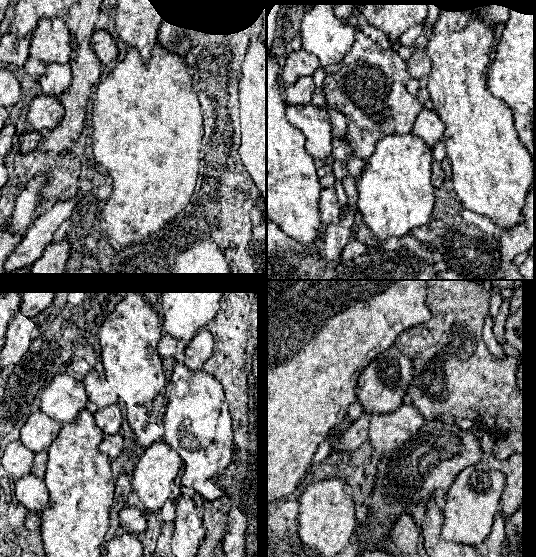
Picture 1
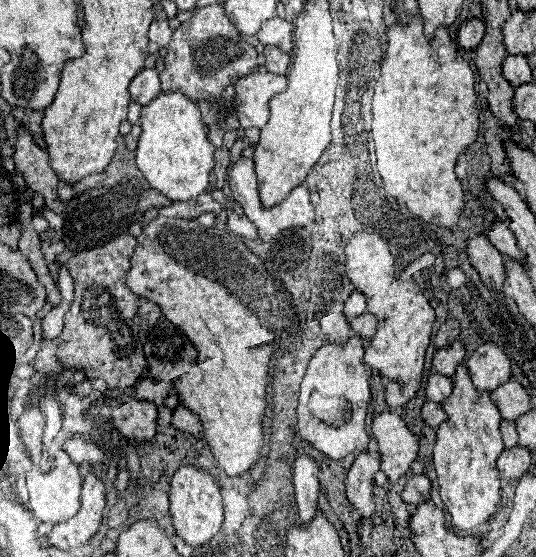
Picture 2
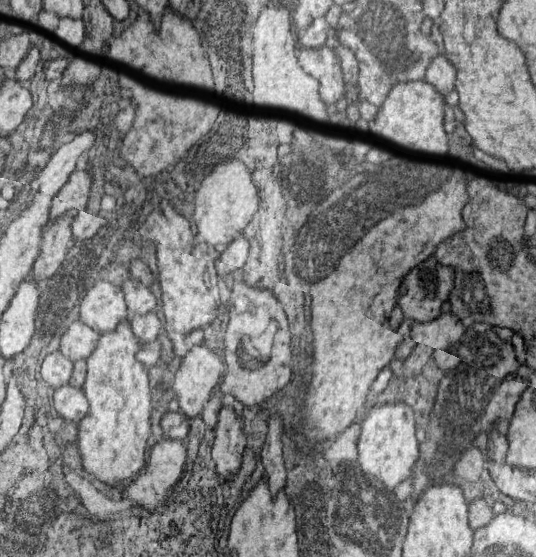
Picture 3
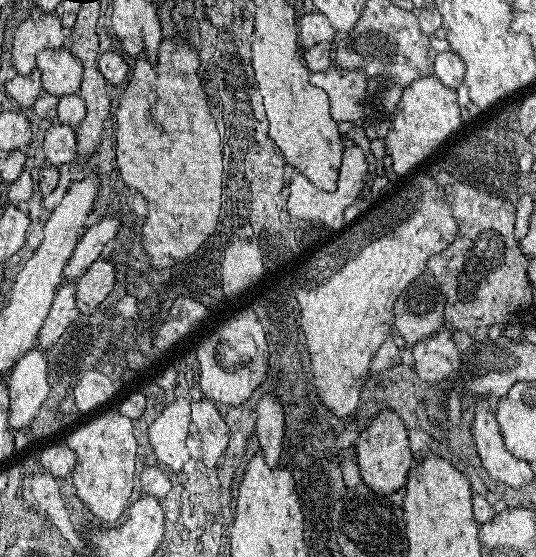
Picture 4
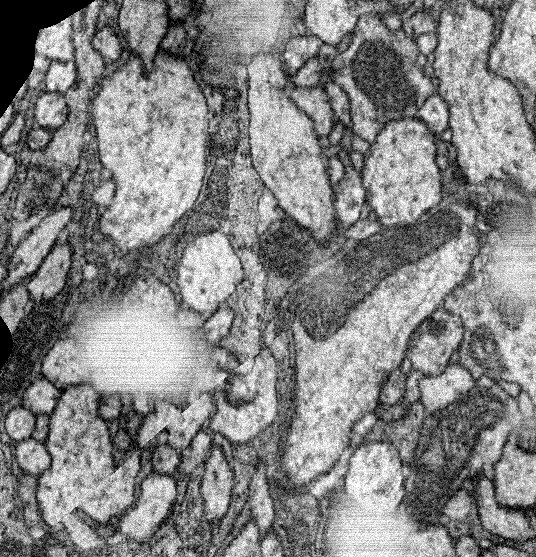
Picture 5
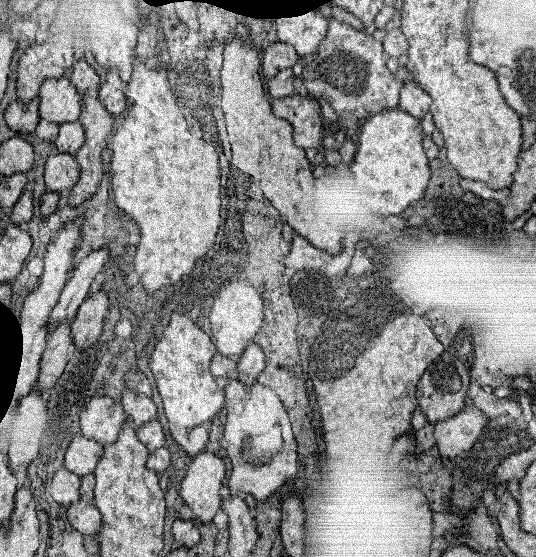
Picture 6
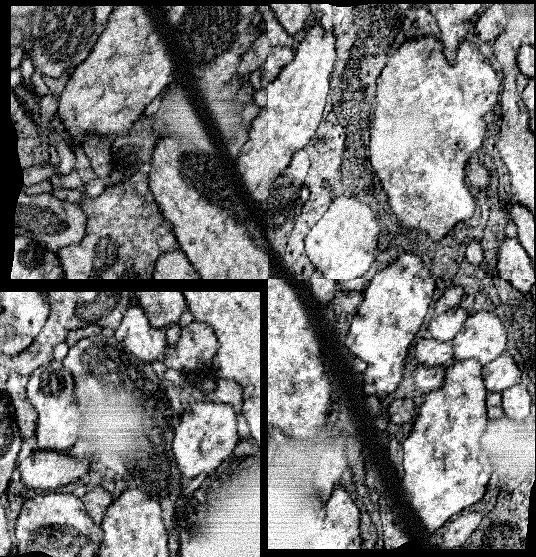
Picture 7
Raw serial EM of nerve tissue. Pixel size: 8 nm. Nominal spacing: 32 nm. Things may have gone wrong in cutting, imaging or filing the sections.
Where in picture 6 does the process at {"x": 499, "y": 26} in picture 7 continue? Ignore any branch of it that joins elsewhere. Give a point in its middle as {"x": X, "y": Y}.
{"x": 112, "y": 96}

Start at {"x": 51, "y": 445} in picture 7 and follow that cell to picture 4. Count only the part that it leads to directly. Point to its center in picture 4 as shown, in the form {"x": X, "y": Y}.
{"x": 526, "y": 419}

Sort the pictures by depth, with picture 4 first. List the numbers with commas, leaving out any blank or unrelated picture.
4, 2, 6, 1, 3, 5, 7

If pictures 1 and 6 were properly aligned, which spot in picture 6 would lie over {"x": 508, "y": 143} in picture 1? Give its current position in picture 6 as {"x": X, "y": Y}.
{"x": 494, "y": 108}

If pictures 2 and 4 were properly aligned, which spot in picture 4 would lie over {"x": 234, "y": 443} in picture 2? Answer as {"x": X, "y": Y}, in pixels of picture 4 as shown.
{"x": 336, "y": 384}

